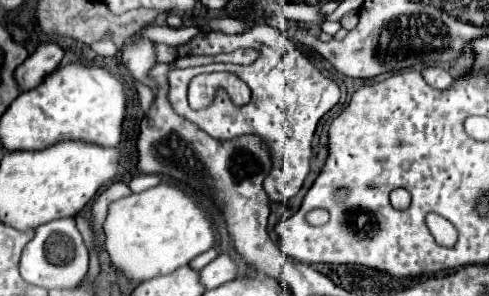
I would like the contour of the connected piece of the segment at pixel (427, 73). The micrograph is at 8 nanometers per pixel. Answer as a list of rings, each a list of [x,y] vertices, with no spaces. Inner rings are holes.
[[[424,67],[422,69],[422,77],[426,79],[426,83],[430,85],[430,87],[434,87],[434,89],[438,89],[438,91],[446,91],[446,89],[450,89],[452,85],[454,85],[454,79],[452,79],[452,75],[446,71],[446,69],[442,69],[442,67]]]

